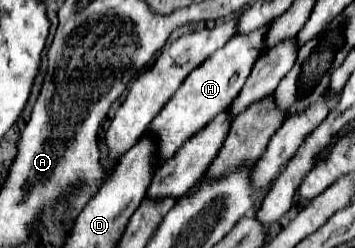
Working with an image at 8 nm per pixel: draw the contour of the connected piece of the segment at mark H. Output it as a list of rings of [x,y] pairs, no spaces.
[[[259,28],[247,36],[233,36],[223,48],[219,48],[185,78],[181,88],[145,130],[145,136],[147,132],[155,132],[155,136],[159,136],[159,156],[169,160],[175,150],[179,150],[195,132],[201,132],[219,112],[223,112],[235,100],[257,60],[265,32],[267,28]]]

